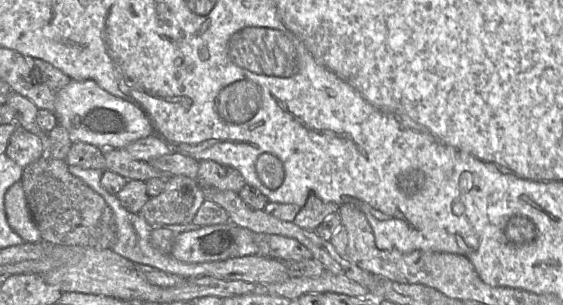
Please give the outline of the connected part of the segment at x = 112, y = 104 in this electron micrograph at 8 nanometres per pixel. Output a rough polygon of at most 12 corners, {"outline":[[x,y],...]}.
{"outline":[[93,80],[56,92],[74,142],[125,148],[153,134],[136,104]]}

